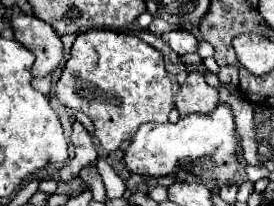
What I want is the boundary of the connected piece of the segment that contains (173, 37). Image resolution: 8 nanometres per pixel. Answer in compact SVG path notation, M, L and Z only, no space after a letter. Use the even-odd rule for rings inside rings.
M168 31L162 35L164 43L176 51L178 55L184 55L184 53L194 53L198 49L198 41L192 33L188 31Z

